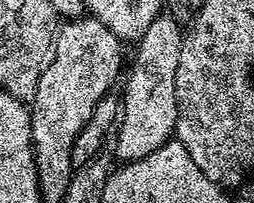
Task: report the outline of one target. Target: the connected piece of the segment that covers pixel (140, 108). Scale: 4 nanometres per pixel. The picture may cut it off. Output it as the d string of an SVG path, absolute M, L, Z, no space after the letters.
M160 16L155 18L153 24L149 26L139 37L137 45L134 47L135 50L135 59L130 59L129 69L125 74L125 82L127 78L127 88L121 92L121 123L117 128L117 138L119 134L119 140L115 144L115 150L113 149L113 154L116 159L122 160L124 163L129 163L135 161L136 158L144 158L149 156L149 152L157 152L157 148L161 148L166 142L172 141L175 125L177 124L177 64L181 60L181 44L183 43L184 31L181 29L180 23L176 22L174 18L170 16Z

